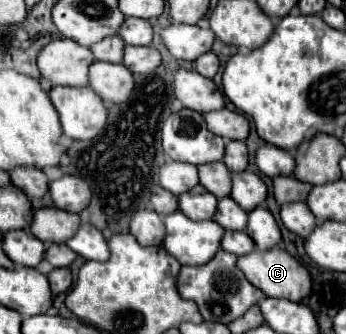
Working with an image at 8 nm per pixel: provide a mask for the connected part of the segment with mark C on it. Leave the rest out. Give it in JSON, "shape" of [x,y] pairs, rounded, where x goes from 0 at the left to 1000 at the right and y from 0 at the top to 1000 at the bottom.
{"shape":[[[786,740],[769,751],[734,746],[728,757],[711,757],[699,769],[688,769],[688,805],[717,829],[717,841],[728,853],[740,853],[746,865],[763,871],[763,883],[775,889],[798,889],[798,895],[832,895],[832,901],[873,901],[896,865],[902,865],[902,835],[896,817],[821,746],[809,740]]]}

